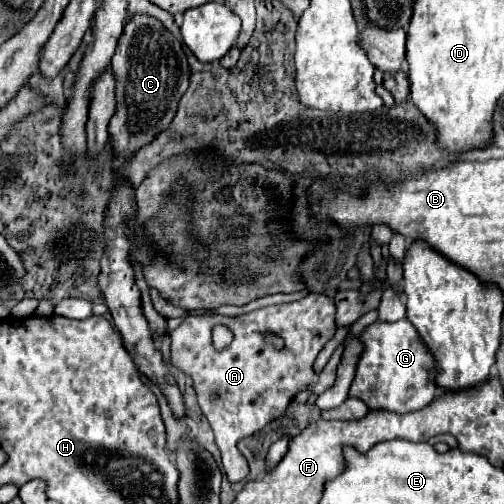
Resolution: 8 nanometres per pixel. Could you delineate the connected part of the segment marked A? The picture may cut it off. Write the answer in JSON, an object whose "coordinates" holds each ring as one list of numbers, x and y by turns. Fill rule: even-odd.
{"coordinates":[[308,294,302,300,266,306,238,318,188,316,174,332,170,332,170,362,194,380,200,410,214,430,216,444,222,452,222,466,232,484,242,482,248,476,246,458,236,448,238,440,262,430,268,422,284,414,288,402,292,402,298,392,310,390,318,396,336,382,336,366,342,356,342,346,334,350,322,372,314,372,314,360,318,352,328,340,334,338,334,316,336,306,332,298,326,294],[216,324,228,326,234,332,234,340,224,352,216,352,212,346,210,336],[262,332,280,334,284,338,284,348,274,350,272,346,262,346]]}

